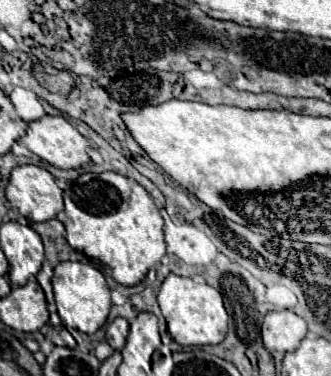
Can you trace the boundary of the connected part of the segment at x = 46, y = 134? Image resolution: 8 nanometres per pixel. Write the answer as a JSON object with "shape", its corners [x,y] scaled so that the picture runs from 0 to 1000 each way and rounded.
{"shape":[[[133,309],[91,324],[54,378],[169,447],[248,447],[272,436],[260,410],[272,378],[187,309]]]}

